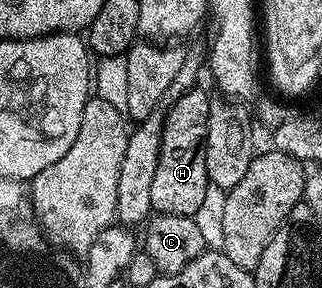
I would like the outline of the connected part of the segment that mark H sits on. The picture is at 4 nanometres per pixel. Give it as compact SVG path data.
M201 88L184 92L180 99L166 111L161 136L160 160L154 173L152 211L158 214L175 214L176 216L193 216L206 196L209 183L206 174L204 142L207 138L207 121L210 118L212 95L207 95Z

